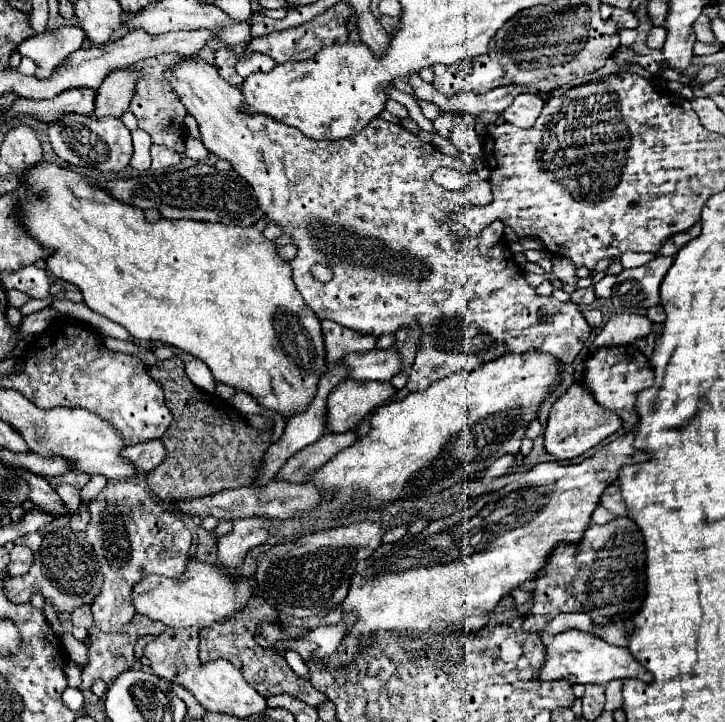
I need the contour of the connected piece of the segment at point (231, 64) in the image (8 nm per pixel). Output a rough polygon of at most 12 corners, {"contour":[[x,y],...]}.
{"contour":[[235,47],[215,53],[219,75],[235,87],[243,77],[235,71],[239,55]]}

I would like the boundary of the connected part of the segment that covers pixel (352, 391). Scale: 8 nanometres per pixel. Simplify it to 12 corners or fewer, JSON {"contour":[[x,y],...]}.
{"contour":[[345,379],[329,399],[327,431],[355,429],[389,403],[391,383]]}

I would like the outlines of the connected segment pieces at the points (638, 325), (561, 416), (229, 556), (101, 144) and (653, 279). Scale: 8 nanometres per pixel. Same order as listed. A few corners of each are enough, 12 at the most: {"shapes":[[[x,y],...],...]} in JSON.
{"shapes":[[[619,313],[591,349],[629,345],[649,337],[647,317]],[[581,383],[553,403],[545,449],[575,459],[621,427]],[[267,517],[235,519],[219,537],[219,561],[233,573],[269,537]],[[69,113],[51,123],[65,163],[123,171],[133,153],[121,119]],[[673,257],[625,269],[613,287],[617,309],[649,309]]]}

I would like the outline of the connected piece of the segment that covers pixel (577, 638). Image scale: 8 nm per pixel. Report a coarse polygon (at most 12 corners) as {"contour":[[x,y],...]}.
{"contour":[[567,631],[547,645],[541,681],[653,681],[625,647]]}

